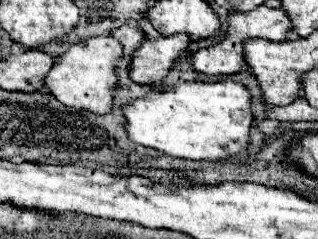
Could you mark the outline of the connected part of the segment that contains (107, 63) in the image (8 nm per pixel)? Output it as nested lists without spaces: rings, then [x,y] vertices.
[[[95,36],[79,44],[69,46],[65,54],[55,58],[51,70],[45,76],[45,88],[61,104],[77,110],[89,110],[95,114],[107,114],[111,110],[111,94],[115,90],[115,64],[123,58],[123,48],[113,36]]]

